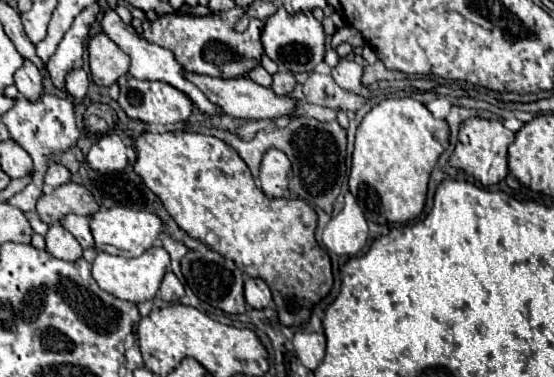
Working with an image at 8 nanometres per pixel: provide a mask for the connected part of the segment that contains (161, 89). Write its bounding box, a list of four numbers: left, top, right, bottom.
[118,78,194,126]

